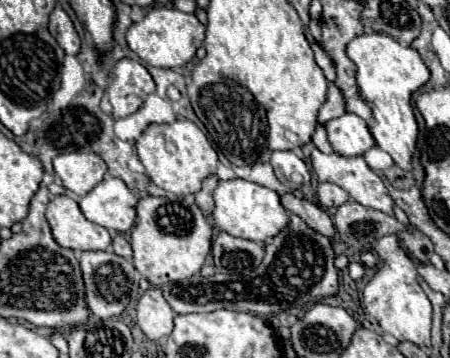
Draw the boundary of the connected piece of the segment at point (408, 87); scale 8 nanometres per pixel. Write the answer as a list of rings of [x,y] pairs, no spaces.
[[[365,32],[357,38],[353,38],[349,44],[347,44],[347,56],[355,62],[357,66],[357,86],[359,86],[359,96],[361,100],[371,108],[373,112],[373,128],[371,128],[371,134],[377,142],[377,146],[381,150],[385,150],[393,162],[397,166],[401,166],[403,170],[409,170],[411,168],[411,156],[413,156],[413,150],[415,150],[415,142],[417,142],[417,122],[415,122],[415,116],[413,116],[413,110],[411,110],[411,94],[415,90],[419,90],[427,80],[429,80],[429,70],[425,66],[425,62],[421,60],[419,52],[411,46],[405,46],[401,42],[397,42],[393,36],[387,36],[387,34],[377,34],[377,32]]]

